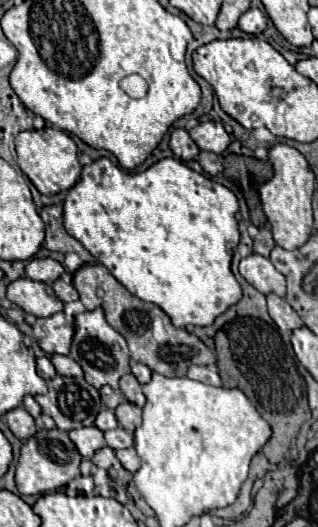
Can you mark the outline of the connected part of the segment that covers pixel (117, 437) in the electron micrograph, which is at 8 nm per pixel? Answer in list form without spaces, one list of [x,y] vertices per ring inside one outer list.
[[[116,428],[116,430],[110,430],[110,432],[104,432],[104,438],[106,438],[106,444],[114,450],[120,450],[120,448],[130,448],[134,446],[134,436],[130,432],[126,432],[124,428]]]

